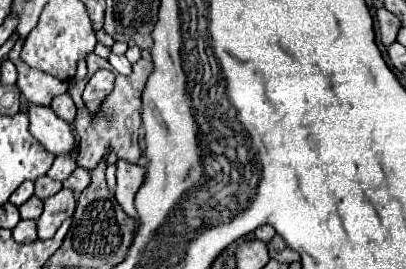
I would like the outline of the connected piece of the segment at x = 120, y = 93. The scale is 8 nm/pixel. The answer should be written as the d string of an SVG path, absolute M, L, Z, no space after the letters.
M140 59L132 65L132 73L128 77L116 73L116 85L114 91L106 97L104 105L100 105L100 109L96 113L90 113L88 107L82 101L82 81L76 81L68 93L74 99L76 107L78 107L78 115L74 121L74 129L78 127L78 137L80 137L80 155L78 155L78 165L94 169L104 157L106 153L116 153L118 159L128 159L128 161L138 161L142 151L138 147L138 131L142 125L140 113L140 93L146 85L146 79L152 71L152 63L146 59Z

